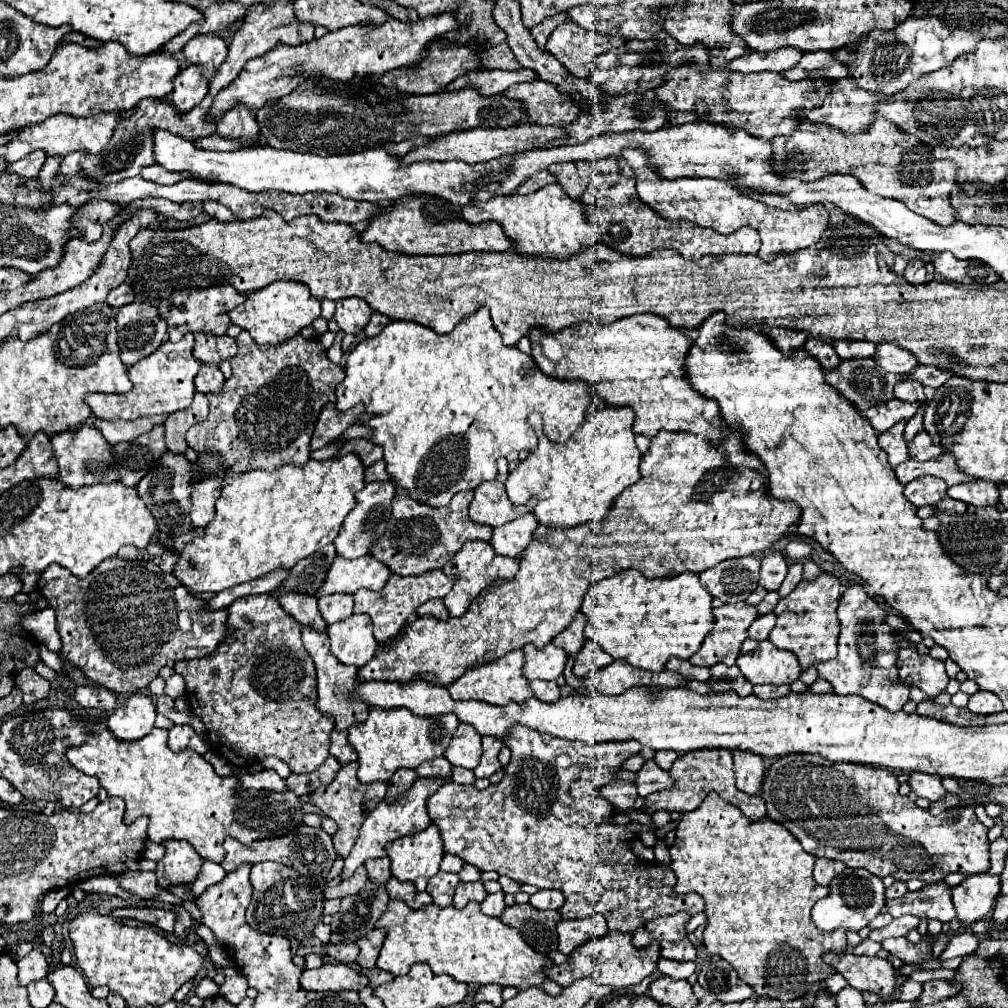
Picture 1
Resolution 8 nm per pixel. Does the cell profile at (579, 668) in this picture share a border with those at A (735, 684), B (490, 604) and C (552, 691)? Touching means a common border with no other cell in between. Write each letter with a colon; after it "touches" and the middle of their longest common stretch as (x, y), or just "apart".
A: apart
B: apart
C: apart

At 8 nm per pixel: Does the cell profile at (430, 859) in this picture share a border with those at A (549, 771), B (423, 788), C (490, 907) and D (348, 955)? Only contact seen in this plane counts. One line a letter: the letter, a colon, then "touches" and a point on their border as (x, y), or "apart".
A: touches (440, 835)
B: touches (404, 835)
C: apart
D: apart

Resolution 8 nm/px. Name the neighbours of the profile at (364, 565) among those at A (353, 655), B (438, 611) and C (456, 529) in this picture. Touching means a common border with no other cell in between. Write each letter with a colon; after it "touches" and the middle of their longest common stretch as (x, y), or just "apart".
A: apart
B: apart
C: touches (381, 561)

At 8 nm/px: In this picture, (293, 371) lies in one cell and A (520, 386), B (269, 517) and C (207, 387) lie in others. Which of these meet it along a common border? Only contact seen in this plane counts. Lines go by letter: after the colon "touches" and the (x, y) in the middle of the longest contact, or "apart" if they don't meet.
A: touches (338, 384)
B: touches (265, 470)
C: touches (219, 393)

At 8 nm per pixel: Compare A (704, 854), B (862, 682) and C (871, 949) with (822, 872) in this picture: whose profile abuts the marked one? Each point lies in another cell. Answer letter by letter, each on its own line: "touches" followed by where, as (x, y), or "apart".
A: touches (814, 878)
B: apart
C: apart

